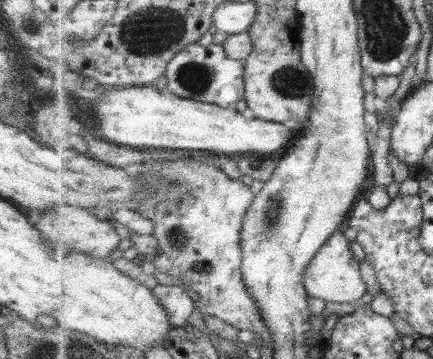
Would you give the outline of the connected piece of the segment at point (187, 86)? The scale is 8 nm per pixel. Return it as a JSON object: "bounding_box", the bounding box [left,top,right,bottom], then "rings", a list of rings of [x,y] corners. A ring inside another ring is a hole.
{"bounding_box":[164,43,245,108],"rings":[[[193,43],[171,60],[164,73],[166,87],[176,96],[210,104],[234,108],[239,99],[245,100],[244,60],[231,59],[224,44],[209,44],[206,47]]]}

